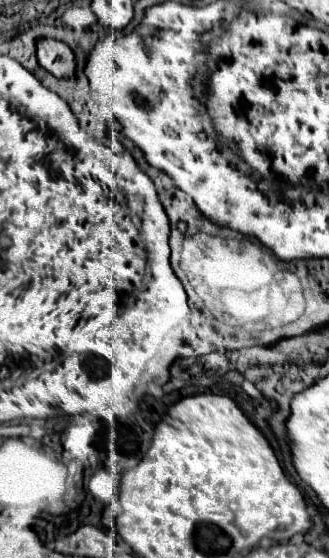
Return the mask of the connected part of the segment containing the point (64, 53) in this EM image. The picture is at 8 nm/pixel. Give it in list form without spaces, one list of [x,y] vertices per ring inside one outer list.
[[[39,38],[35,42],[35,52],[37,52],[39,64],[47,72],[53,72],[53,76],[73,76],[75,60],[67,44],[53,38]]]

